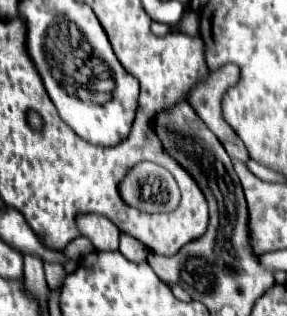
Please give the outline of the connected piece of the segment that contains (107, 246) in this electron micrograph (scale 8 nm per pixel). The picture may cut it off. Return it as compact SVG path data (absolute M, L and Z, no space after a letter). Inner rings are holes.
M83 214L77 218L77 224L81 234L91 240L95 250L109 252L119 248L119 230L107 218L95 214Z

